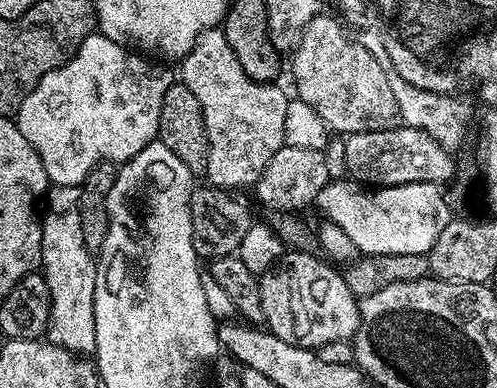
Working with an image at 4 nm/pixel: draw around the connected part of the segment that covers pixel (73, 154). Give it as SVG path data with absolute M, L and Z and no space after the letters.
M95 33L67 63L44 76L24 97L16 122L32 149L40 153L47 180L59 187L81 188L97 163L121 165L155 142L164 93L176 82L166 67Z

